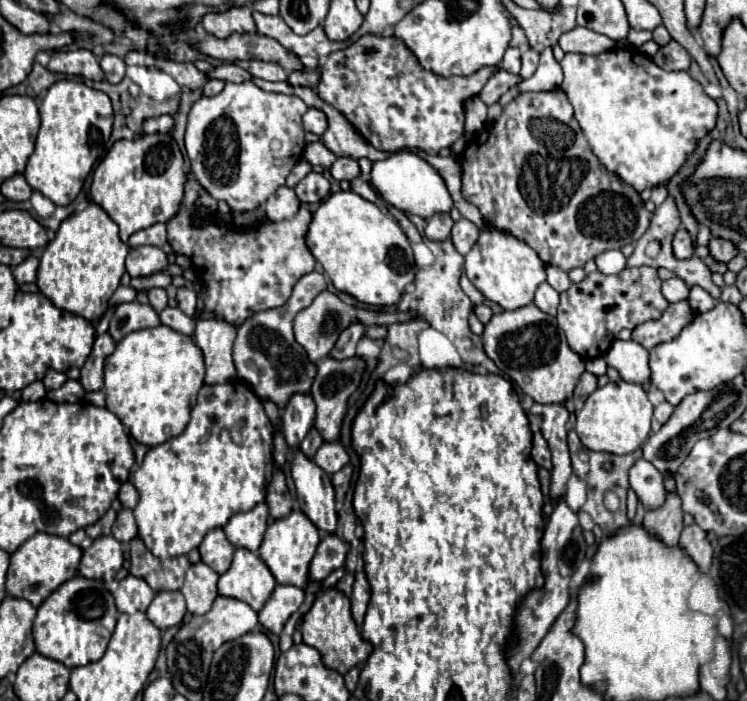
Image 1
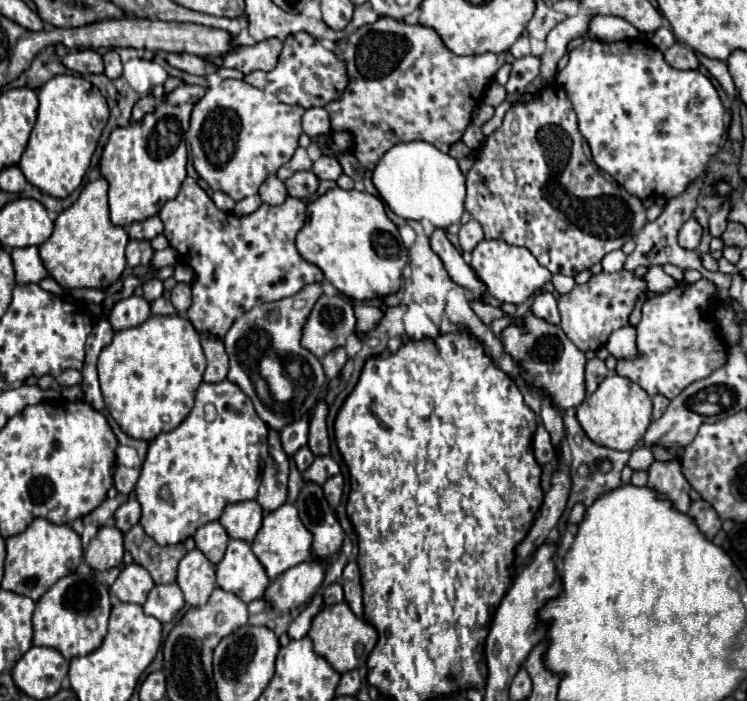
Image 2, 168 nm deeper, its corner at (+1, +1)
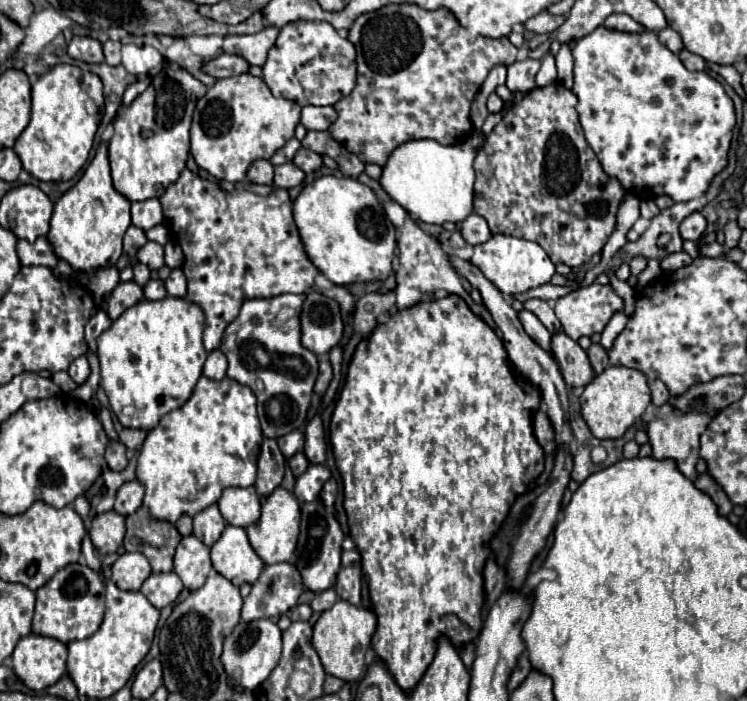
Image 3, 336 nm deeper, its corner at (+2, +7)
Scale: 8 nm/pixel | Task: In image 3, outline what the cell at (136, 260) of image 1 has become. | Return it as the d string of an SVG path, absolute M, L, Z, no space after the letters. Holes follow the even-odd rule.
M129 226L125 232L125 240L123 240L123 250L133 258L135 250L139 250L139 246L143 246L147 242L147 236L141 228L137 226Z

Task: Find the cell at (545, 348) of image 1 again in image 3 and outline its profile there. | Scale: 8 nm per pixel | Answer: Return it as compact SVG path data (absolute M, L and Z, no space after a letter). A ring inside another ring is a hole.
M563 332L553 334L551 350L553 350L553 356L559 364L559 370L563 372L563 380L569 386L577 388L577 386L585 386L591 382L591 378L595 374L593 374L593 368L589 364L587 352L575 340L571 340Z

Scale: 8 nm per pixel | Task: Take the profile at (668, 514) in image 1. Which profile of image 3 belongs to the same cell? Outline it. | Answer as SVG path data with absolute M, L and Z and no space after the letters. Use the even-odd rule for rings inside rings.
M665 402L663 406L655 408L653 420L647 424L647 434L649 434L649 442L653 446L653 456L655 458L675 458L679 470L687 478L695 480L697 478L695 464L699 460L699 438L701 438L701 434L707 430L707 426L711 424L711 420L717 414L719 414L719 410L709 410L709 412L681 412L671 402Z

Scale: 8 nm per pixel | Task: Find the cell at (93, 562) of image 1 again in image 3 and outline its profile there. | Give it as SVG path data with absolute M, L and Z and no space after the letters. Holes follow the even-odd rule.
M115 510L97 514L89 528L89 536L101 556L113 554L121 546L125 536L125 516L117 514Z

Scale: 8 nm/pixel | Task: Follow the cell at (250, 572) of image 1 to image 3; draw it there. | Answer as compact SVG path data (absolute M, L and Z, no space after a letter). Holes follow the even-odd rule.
M227 526L221 538L211 546L211 562L213 562L213 568L219 574L223 574L227 580L231 580L235 586L241 586L243 582L253 584L265 566L263 560L257 556L257 552L251 548L245 528L237 528L237 526Z

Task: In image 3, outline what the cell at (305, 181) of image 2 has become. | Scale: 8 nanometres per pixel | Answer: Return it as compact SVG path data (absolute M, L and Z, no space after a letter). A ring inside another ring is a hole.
M287 162L287 164L281 164L281 166L275 166L275 176L273 176L273 184L277 188L293 188L293 186L299 186L305 178L305 174L293 164L293 162Z

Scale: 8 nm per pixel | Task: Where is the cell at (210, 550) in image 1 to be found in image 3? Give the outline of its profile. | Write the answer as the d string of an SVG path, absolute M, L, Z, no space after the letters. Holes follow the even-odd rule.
M211 504L209 508L201 510L199 514L193 516L193 534L205 544L205 546L213 546L221 532L225 530L227 522L225 518L221 516L217 504Z

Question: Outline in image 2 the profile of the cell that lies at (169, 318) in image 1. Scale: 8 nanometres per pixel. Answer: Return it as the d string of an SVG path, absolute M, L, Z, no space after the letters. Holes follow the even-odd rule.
M168 298L154 300L154 302L152 302L152 312L154 312L156 316L174 316L174 314L176 314L176 310L174 310L174 306L172 306L172 302L170 302Z

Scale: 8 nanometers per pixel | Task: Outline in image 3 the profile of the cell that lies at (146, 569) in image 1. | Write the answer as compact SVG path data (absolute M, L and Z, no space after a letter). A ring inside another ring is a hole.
M141 506L135 514L127 516L125 550L141 552L149 560L153 572L171 572L173 554L181 540L181 534L171 522L155 520L147 506Z

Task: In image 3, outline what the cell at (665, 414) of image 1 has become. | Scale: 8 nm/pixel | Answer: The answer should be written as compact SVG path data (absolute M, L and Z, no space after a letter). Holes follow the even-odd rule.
M651 380L649 386L651 386L651 394L653 394L653 404L655 404L655 406L661 406L663 402L669 400L671 394L669 394L667 386L665 386L661 380Z

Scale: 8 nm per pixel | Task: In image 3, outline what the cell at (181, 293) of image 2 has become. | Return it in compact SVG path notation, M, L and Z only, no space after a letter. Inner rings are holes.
M175 268L171 272L171 276L165 280L165 288L167 288L167 294L175 298L183 298L187 294L187 278L181 268Z

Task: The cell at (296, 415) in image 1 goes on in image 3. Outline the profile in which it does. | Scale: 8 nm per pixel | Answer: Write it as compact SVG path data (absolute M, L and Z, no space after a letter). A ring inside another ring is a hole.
M293 430L291 434L285 434L283 438L277 438L279 450L285 458L291 458L293 454L303 450L303 434L299 430Z

